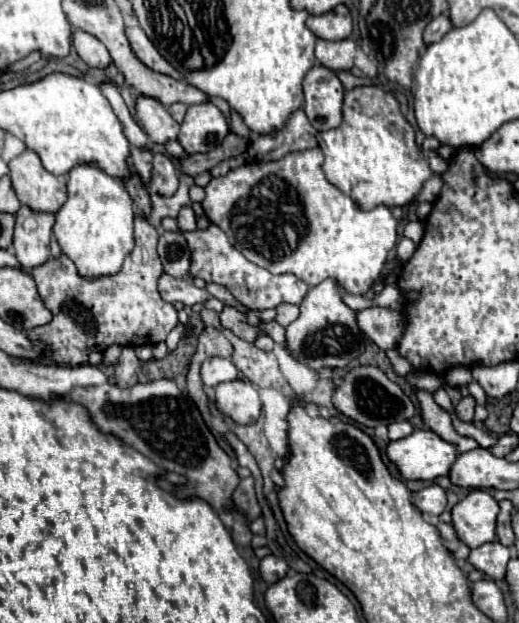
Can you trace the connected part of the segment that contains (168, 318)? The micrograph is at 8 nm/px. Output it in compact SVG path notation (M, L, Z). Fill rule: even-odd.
M135 219L135 249L127 255L123 267L115 275L85 279L77 273L75 263L61 255L31 271L45 307L53 313L53 321L29 331L31 339L41 339L51 351L53 363L83 365L89 351L103 351L109 345L155 345L165 341L169 331L177 325L177 309L161 301L157 291L157 277L151 265L161 265L157 255L157 231L145 221ZM139 283L147 283L139 289ZM131 305L131 309L129 309Z

